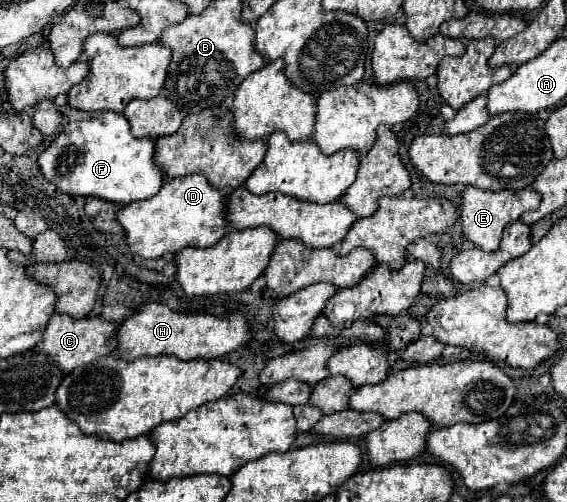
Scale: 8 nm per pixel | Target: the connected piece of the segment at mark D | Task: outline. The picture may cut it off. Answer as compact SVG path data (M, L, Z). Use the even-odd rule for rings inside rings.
M187 174L165 180L161 192L149 200L137 200L119 210L117 218L125 228L127 244L133 254L143 258L161 258L183 248L207 248L217 244L227 232L227 194L215 188L203 174Z

